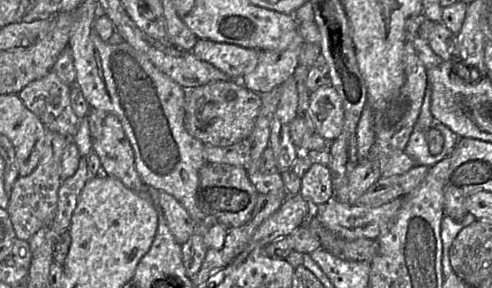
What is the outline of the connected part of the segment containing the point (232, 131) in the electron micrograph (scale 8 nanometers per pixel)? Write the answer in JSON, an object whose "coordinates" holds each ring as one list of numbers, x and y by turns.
{"coordinates":[[223,80,211,81,186,91,184,126,204,145,229,146,249,137,261,104,261,95,242,84]]}

